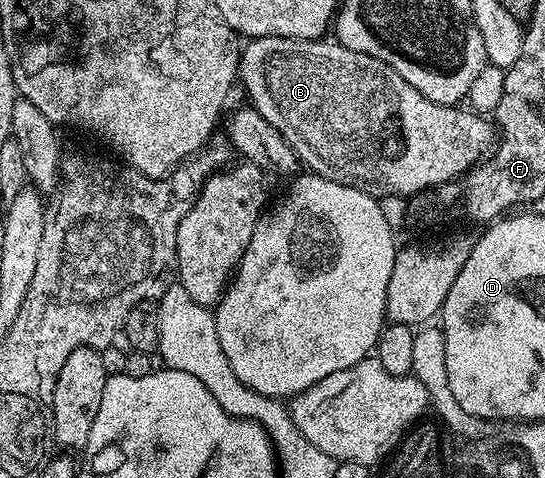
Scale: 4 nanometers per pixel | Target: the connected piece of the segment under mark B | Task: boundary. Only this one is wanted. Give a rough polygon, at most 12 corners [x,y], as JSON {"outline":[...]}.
{"outline":[[335,39],[246,40],[239,85],[318,177],[408,199],[495,125]]}

